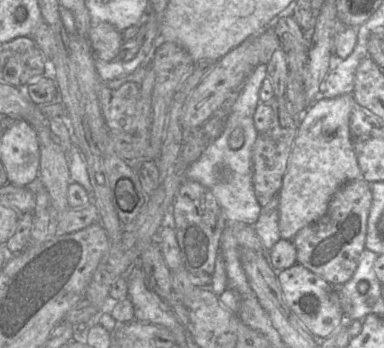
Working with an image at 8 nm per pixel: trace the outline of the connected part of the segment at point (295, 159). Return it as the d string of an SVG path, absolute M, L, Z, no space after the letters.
M352 94L318 98L299 120L279 196L281 238L292 240L305 226L319 220L335 192L346 182L362 177L351 139L350 115L356 105Z

